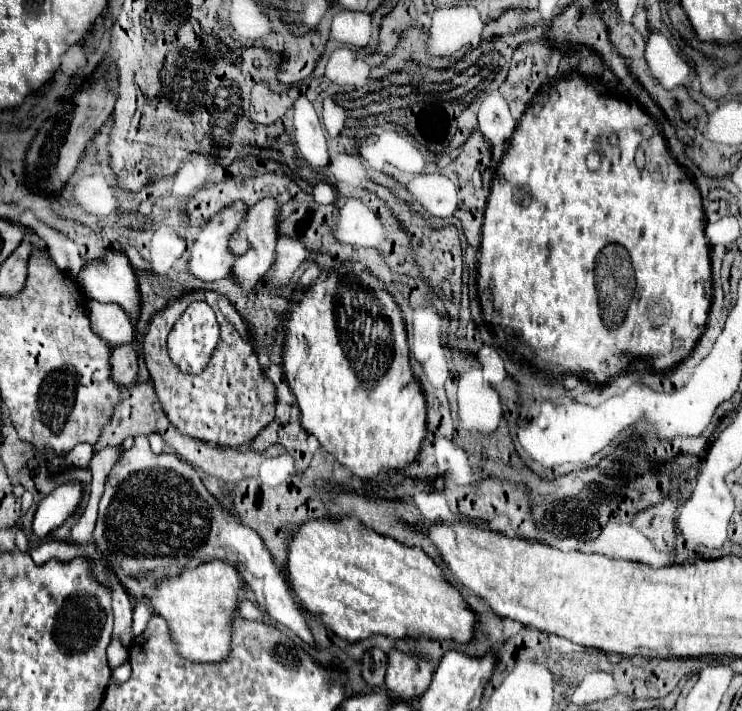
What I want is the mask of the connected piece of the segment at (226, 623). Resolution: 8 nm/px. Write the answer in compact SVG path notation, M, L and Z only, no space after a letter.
M229 561L201 563L185 569L175 577L159 581L157 589L149 591L151 609L159 613L171 629L179 653L195 663L223 663L231 655L231 623L239 617L239 603L243 601L243 573Z

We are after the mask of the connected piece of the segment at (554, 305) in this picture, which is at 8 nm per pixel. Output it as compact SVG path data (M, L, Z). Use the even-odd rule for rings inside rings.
M577 71L569 73L567 77L553 79L543 91L535 95L535 101L527 105L523 117L517 123L513 139L509 141L505 155L501 157L501 163L493 175L493 187L491 187L491 195L485 209L485 221L483 221L479 279L477 279L485 321L495 331L513 329L515 333L521 333L525 337L525 347L529 347L529 349L523 349L521 353L525 359L529 361L531 357L537 359L537 363L545 365L553 375L565 375L565 373L585 375L585 377L589 375L589 379L597 383L607 383L627 365L627 359L623 355L661 357L661 359L669 357L669 367L673 367L693 351L697 339L705 329L707 313L713 299L713 275L711 275L711 257L709 257L711 251L705 239L705 213L701 205L701 193L695 181L685 171L685 167L677 163L677 159L667 147L669 147L667 139L661 135L657 123L653 121L651 115L643 111L641 105L637 105L637 101L627 101L609 93L597 93L593 89L593 79L587 79ZM611 133L619 135L619 145L615 147L609 143ZM591 149L599 149L603 153L603 165L597 173L589 173L585 165L585 157ZM599 297L601 297L603 317L607 319L607 325L611 327L619 325L615 333L607 333L607 329L603 329L603 321L599 321Z

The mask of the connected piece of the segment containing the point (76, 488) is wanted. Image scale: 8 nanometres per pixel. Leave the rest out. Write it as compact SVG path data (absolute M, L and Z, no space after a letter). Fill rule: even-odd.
M73 481L57 487L51 495L47 495L41 501L39 511L35 513L31 525L33 541L43 541L55 527L59 527L77 509L81 501L81 493L83 487L77 481Z

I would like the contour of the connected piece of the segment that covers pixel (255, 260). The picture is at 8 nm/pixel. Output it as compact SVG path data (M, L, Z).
M273 197L261 199L253 207L249 207L247 223L239 229L239 233L231 241L231 249L237 255L231 275L241 283L245 291L253 289L255 283L271 269L271 261L275 261L275 247L279 241L277 233L279 233L279 205Z

